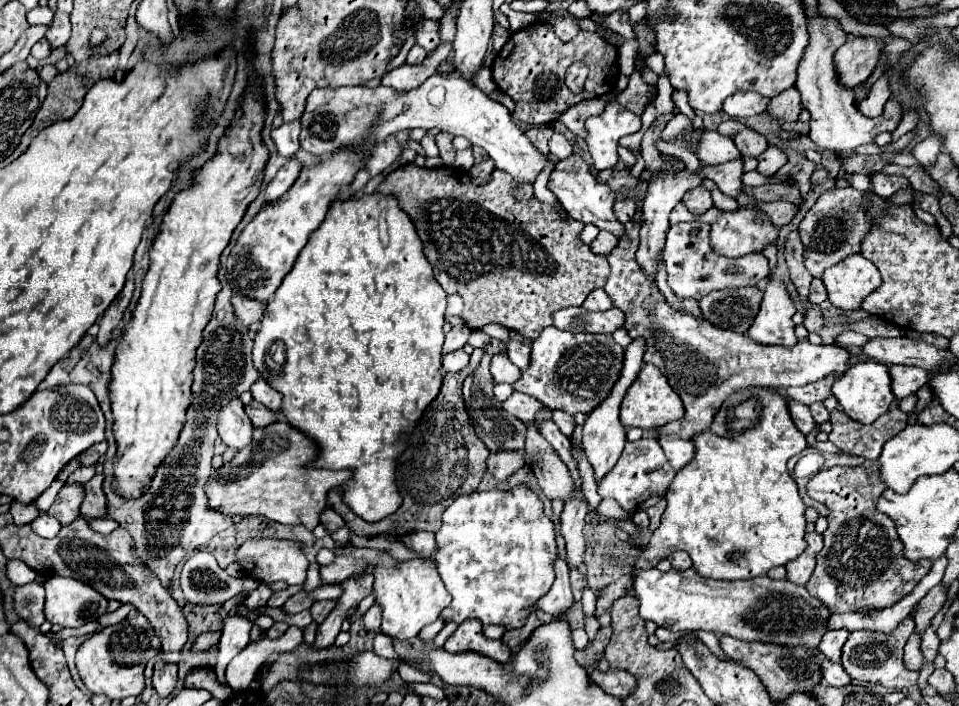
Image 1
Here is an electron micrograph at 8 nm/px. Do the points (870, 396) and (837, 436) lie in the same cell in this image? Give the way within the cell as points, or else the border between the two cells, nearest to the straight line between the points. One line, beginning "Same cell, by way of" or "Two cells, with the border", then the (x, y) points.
Two cells, with the border (840, 408), (849, 418), (861, 422), (861, 424), (869, 425), (875, 422), (881, 414), (886, 414), (887, 410), (890, 410), (893, 400), (896, 399)

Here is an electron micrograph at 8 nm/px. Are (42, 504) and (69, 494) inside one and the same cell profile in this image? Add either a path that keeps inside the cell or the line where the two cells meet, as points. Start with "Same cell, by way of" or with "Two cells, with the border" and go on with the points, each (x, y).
Two cells, with the border (46, 513), (46, 511), (53, 505), (53, 502), (55, 502), (59, 490), (61, 490), (61, 488), (64, 485)

